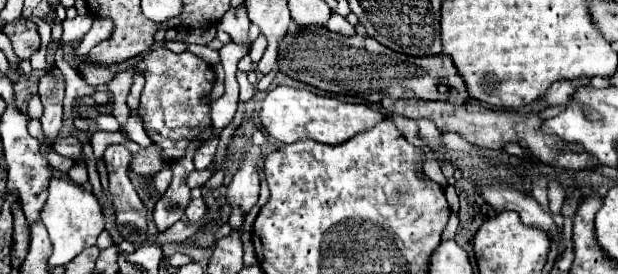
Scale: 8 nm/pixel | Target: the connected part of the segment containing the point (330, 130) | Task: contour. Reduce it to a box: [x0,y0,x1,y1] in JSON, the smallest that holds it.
[261,86,385,146]

